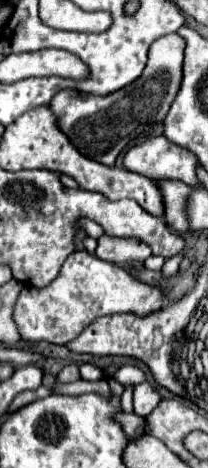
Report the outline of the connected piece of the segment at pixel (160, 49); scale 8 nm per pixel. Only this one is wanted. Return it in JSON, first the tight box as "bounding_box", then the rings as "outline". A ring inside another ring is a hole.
{"bounding_box":[50,34,184,166],"outline":[[[166,34],[166,38],[158,38],[150,50],[152,54],[148,56],[142,76],[124,90],[108,96],[86,96],[72,90],[62,90],[50,100],[50,110],[58,120],[58,128],[86,158],[114,166],[118,154],[136,136],[140,136],[150,124],[166,118],[182,82],[184,40],[178,34]]]}

